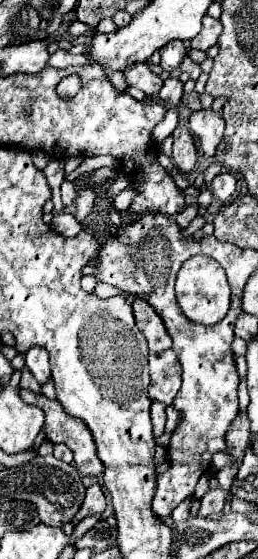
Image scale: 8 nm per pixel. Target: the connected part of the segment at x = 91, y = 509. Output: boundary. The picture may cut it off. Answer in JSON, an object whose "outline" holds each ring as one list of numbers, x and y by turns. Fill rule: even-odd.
{"outline":[[93,484,87,488,87,494,85,494,85,500,83,500,83,506,81,510,77,512,77,516,73,518,73,524,81,522,83,518,87,516,95,516,95,514,101,514,105,510,105,496,103,496,103,490,99,484]]}

